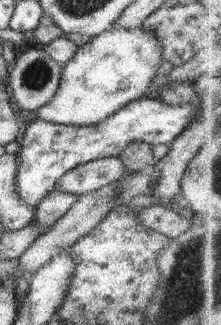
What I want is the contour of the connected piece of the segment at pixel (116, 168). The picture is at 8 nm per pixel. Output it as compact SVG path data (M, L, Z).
M118 157L93 160L63 174L61 179L57 180L54 190L79 197L120 180L126 175L126 170Z

